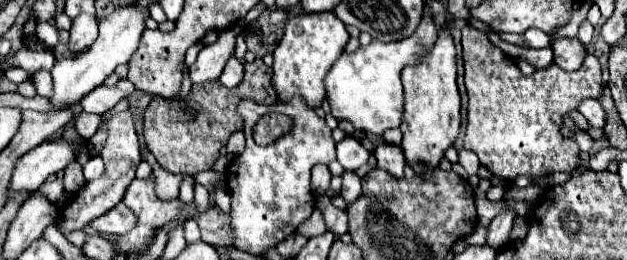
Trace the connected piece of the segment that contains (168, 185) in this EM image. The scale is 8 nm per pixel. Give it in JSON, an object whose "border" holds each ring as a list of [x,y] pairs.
{"border":[[[148,153],[146,155],[148,163],[152,165],[154,173],[156,173],[156,195],[164,201],[170,201],[170,199],[176,199],[178,197],[178,189],[180,189],[180,183],[184,179],[184,175],[174,175],[174,173],[166,173],[166,169],[162,169],[156,159]]]}

